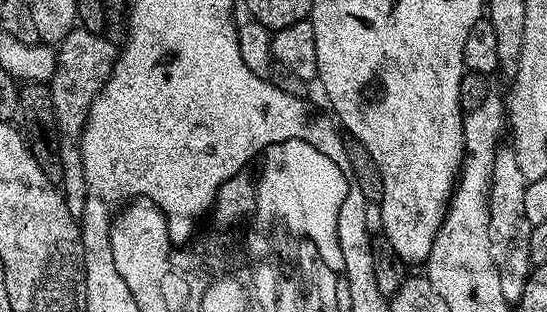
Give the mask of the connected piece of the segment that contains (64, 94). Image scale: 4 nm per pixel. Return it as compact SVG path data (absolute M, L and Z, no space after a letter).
M76 28L65 36L65 40L58 43L56 56L56 70L49 81L51 87L51 99L53 100L53 112L57 116L57 128L59 129L59 147L61 148L61 168L63 169L63 181L61 193L65 200L65 208L74 218L82 219L85 200L87 199L87 185L85 184L85 168L79 151L79 141L83 135L83 129L87 123L87 117L91 111L91 105L95 103L95 97L103 91L103 85L109 80L109 76L115 67L117 46L103 34L94 34L82 28Z

